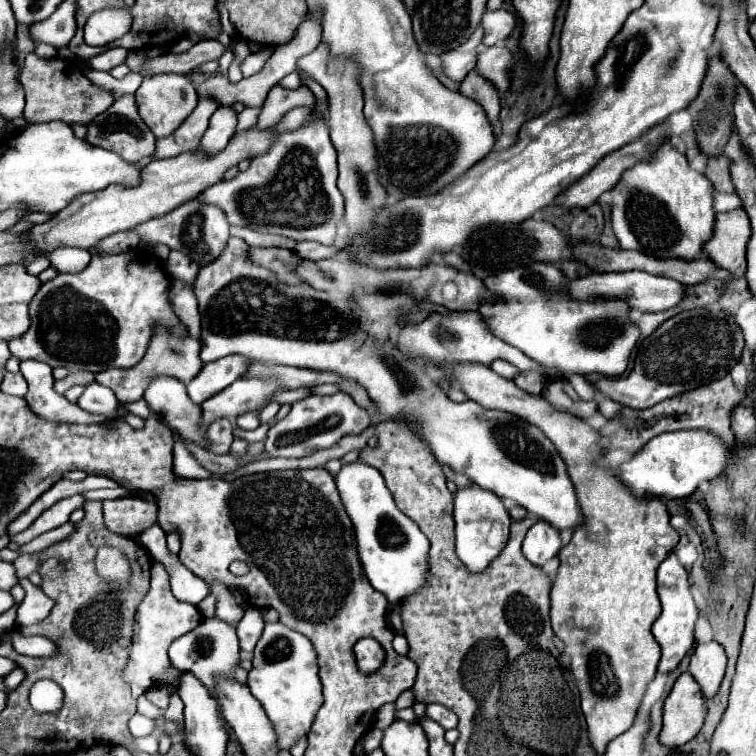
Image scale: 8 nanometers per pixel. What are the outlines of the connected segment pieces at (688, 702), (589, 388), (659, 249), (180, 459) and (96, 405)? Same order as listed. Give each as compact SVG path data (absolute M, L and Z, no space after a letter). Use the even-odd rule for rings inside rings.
M684 672L664 702L664 728L660 742L664 746L682 746L692 740L706 718L704 696L690 672Z
M575 374L569 377L568 381L581 400L590 401L595 398L596 389L584 376ZM584 394L588 394L588 396L584 396Z
M670 142L654 152L652 162L638 162L626 170L612 194L612 230L624 250L638 250L654 258L694 260L704 252L706 240L714 234L712 182L692 170L686 156Z
M174 440L174 470L182 478L210 478L212 474L186 450L180 440Z
M92 382L92 384L86 386L84 394L80 396L78 406L82 410L88 410L88 412L112 416L116 406L118 406L118 402L116 402L116 396L112 394L112 390L108 390L106 386L102 386L98 382Z

